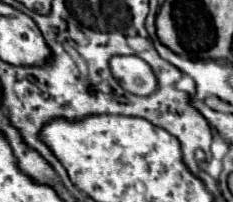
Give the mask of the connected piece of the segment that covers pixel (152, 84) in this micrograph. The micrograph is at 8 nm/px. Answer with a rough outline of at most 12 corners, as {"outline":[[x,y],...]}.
{"outline":[[115,55],[109,67],[129,93],[157,89],[153,71],[137,55]]}

